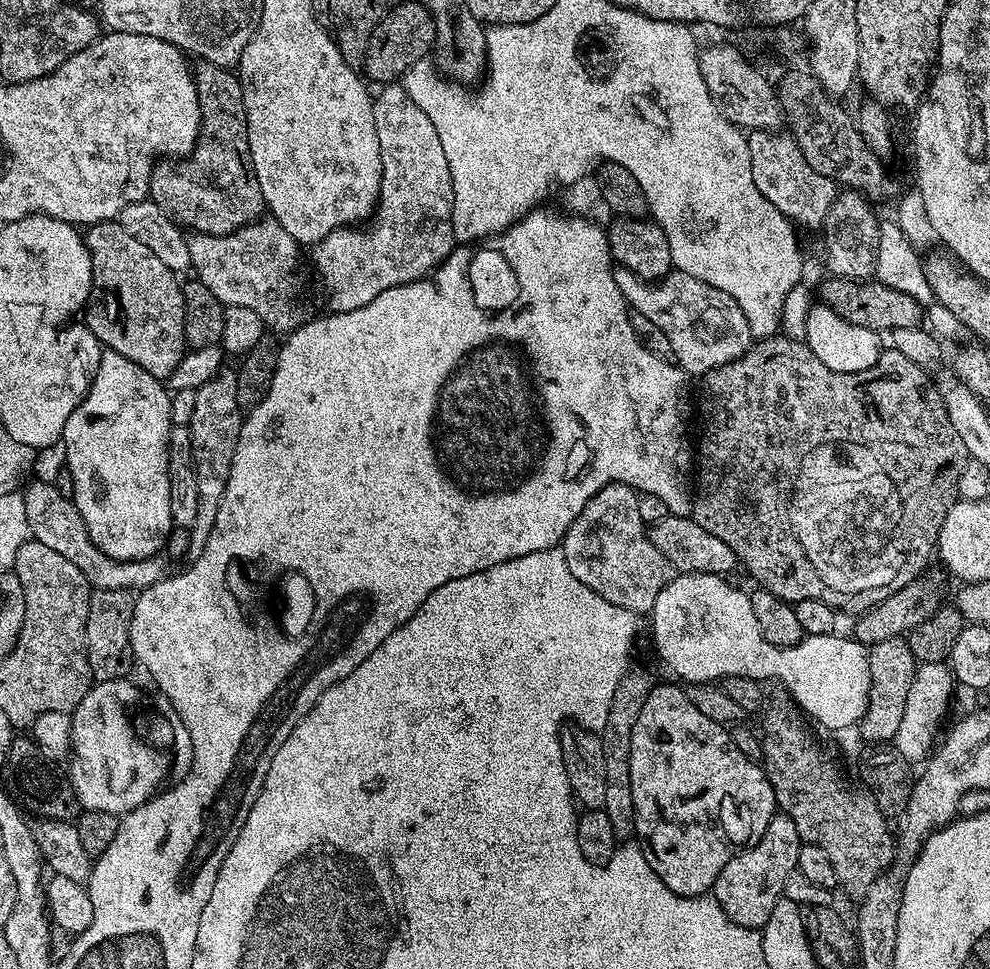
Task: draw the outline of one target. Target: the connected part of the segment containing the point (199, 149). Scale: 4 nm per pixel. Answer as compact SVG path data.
M197 64L200 65L195 65L194 75L200 99L200 136L191 156L175 162L157 163L152 170L148 196L185 229L225 236L259 221L265 211L264 199L250 158L240 77L235 71L217 64Z

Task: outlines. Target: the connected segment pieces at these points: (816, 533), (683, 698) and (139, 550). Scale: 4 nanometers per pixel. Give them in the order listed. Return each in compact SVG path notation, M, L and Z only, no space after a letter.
M783 334L757 339L752 347L746 350L746 354L742 354L742 358L738 358L733 364L723 364L721 368L703 373L701 380L704 381L700 384L700 412L704 415L704 433L700 436L700 444L698 440L698 475L694 480L695 492L691 519L696 520L698 526L702 526L702 530L714 534L714 538L722 538L722 542L726 542L726 546L730 546L730 550L734 550L736 559L742 565L742 568L745 568L757 580L755 583L759 587L766 589L780 600L788 601L793 606L803 600L817 600L818 602L826 602L834 609L843 610L845 608L846 611L852 612L851 614L856 614L861 610L872 608L875 604L881 604L892 593L902 590L907 584L915 582L923 573L920 571L927 566L928 559L931 556L933 559L934 545L937 537L940 536L940 527L958 496L956 491L958 478L970 459L966 450L966 442L962 442L962 438L958 438L958 433L954 431L954 426L950 423L950 414L944 405L944 395L941 394L934 380L932 384L932 380L927 374L929 373L923 367L916 365L910 358L895 350L881 351L878 362L874 362L874 366L870 366L870 370L862 370L854 374L842 374L838 370L830 370L830 366L822 366L822 362L818 362L818 358L814 358L814 354L802 340L792 340Z
M657 683L646 698L642 710L638 710L638 722L634 722L634 730L630 734L630 786L636 815L635 839L642 845L644 856L660 881L679 896L703 896L711 893L718 874L722 874L722 866L726 866L726 862L730 862L730 858L734 858L741 848L760 840L762 834L766 834L766 826L770 826L773 816L778 812L775 792L763 767L757 761L746 758L746 754L742 754L742 750L734 746L732 733L725 725L714 722L714 718L706 718L706 714L702 714L702 710L698 710L698 706L688 700L687 691L683 687L675 688L672 684Z
M107 350L101 351L98 370L96 371L96 377L92 379L90 390L86 394L86 398L74 410L74 414L70 414L70 418L66 422L62 449L64 448L64 456L68 459L66 471L69 478L72 479L71 499L75 500L76 508L86 522L86 530L90 534L94 546L98 546L98 550L102 550L110 558L115 560L141 560L165 551L168 536L174 527L172 515L170 514L170 474L168 473L168 439L173 427L172 397L165 381L161 377L152 376L146 370L142 370L142 366L138 366L130 358L122 358L122 354Z

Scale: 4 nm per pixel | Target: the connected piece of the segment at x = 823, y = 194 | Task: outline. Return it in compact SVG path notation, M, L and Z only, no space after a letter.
M779 131L748 132L747 138L750 174L754 174L754 186L758 186L762 198L766 198L766 202L770 202L770 206L774 206L783 219L791 220L793 225L801 229L823 229L826 214L830 214L830 206L836 201L838 185L826 178L826 174L818 174L818 170L802 158L802 150L798 150L791 135Z

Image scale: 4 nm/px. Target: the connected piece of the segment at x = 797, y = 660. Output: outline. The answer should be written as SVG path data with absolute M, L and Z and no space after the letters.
M686 572L673 575L669 582L659 591L658 598L655 599L654 606L650 613L652 619L652 640L661 660L686 684L704 684L718 682L728 677L746 677L748 679L765 682L774 678L780 680L786 689L784 689L793 703L807 716L807 714L822 727L835 732L844 730L850 725L858 724L861 717L868 711L869 690L870 690L870 668L867 645L860 644L855 638L839 633L830 635L812 635L805 636L792 647L776 647L773 643L767 642L765 635L762 634L761 626L758 624L758 618L755 617L754 606L751 595L742 591L730 583L726 582L724 576L714 575L710 572Z

